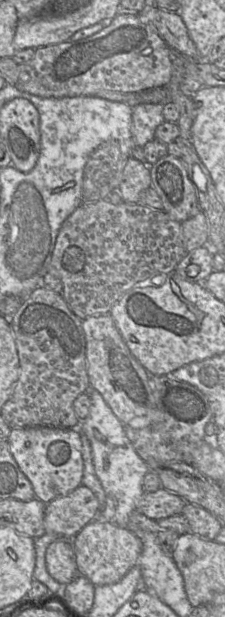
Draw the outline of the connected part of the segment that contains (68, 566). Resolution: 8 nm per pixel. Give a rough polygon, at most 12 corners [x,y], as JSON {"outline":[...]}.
{"outline":[[72,540],[46,549],[49,575],[62,586],[79,575]]}

